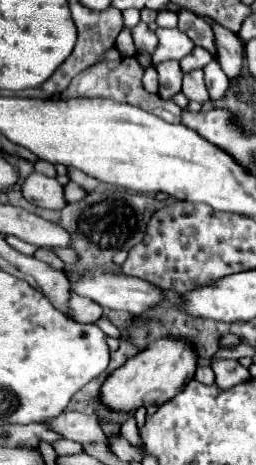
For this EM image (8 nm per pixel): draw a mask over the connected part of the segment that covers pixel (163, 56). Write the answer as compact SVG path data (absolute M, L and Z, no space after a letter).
M158 27L155 31L158 37L158 46L151 56L151 64L157 66L165 60L181 60L187 56L195 44L187 34L183 34L178 28L167 29Z

